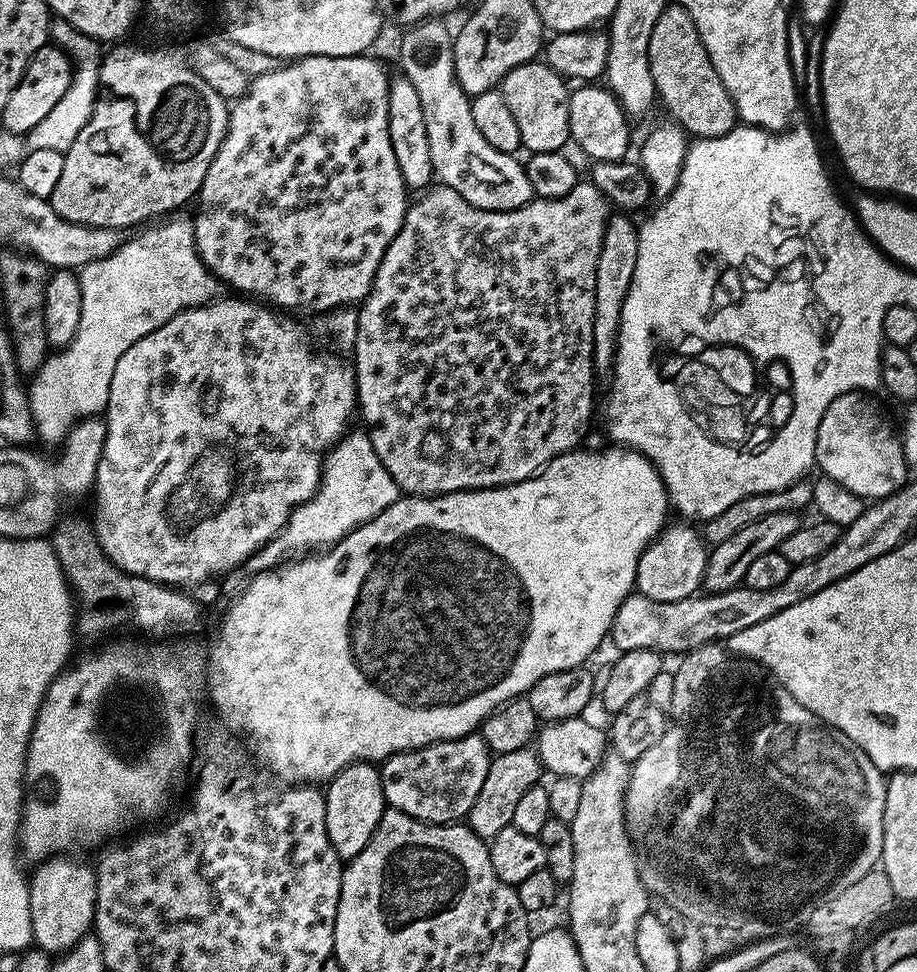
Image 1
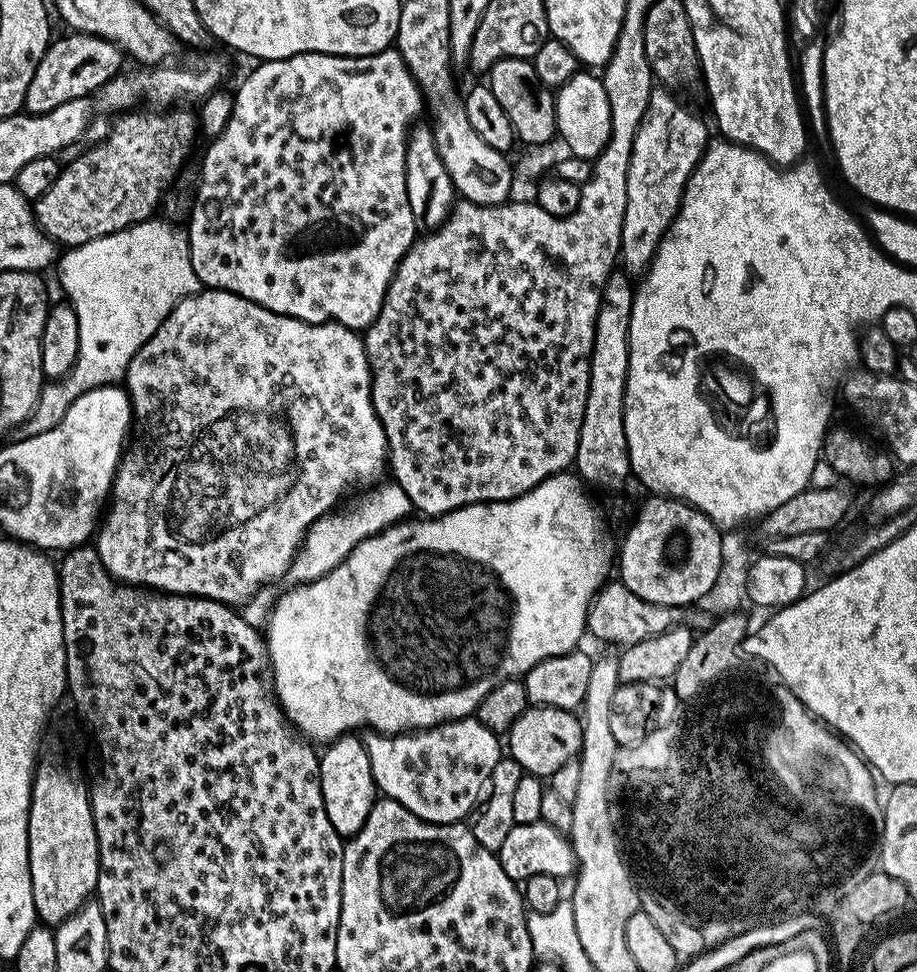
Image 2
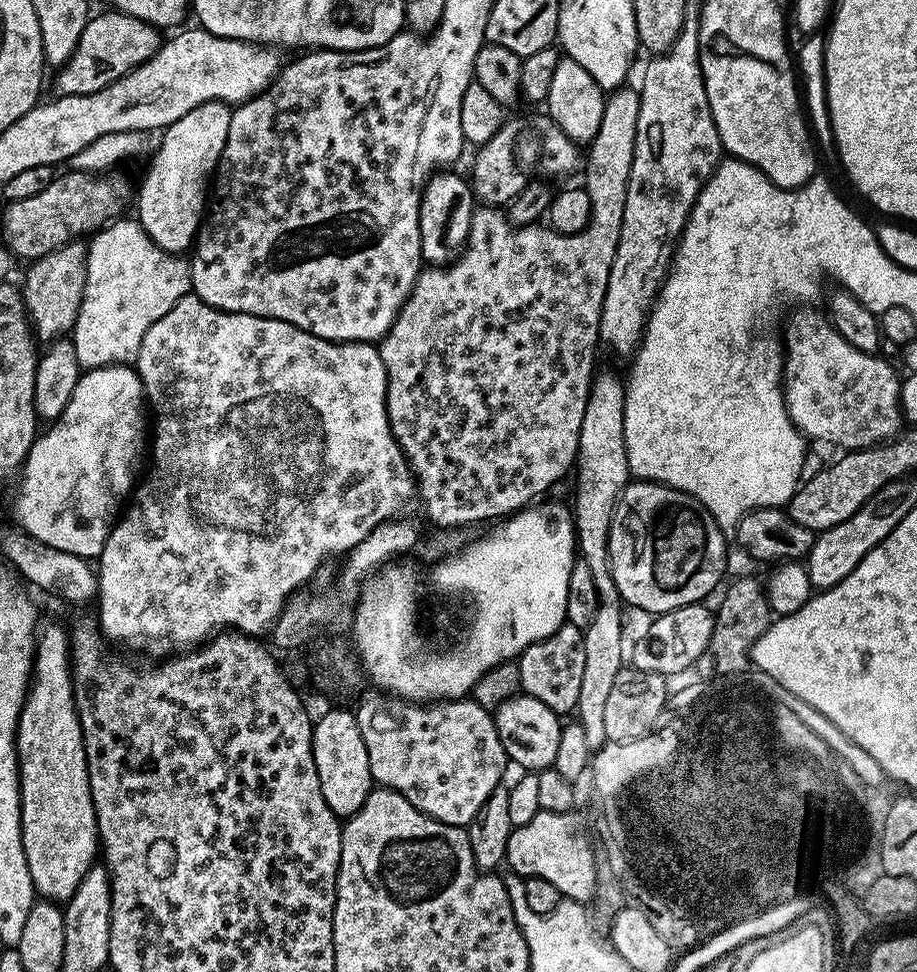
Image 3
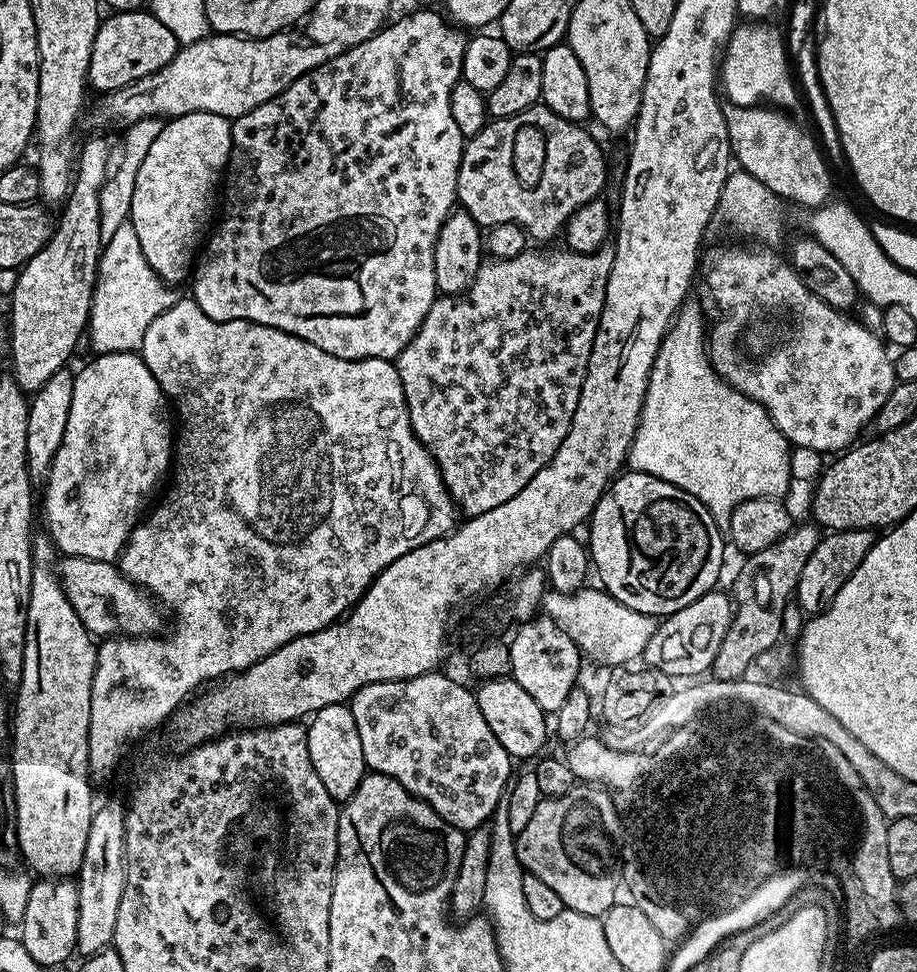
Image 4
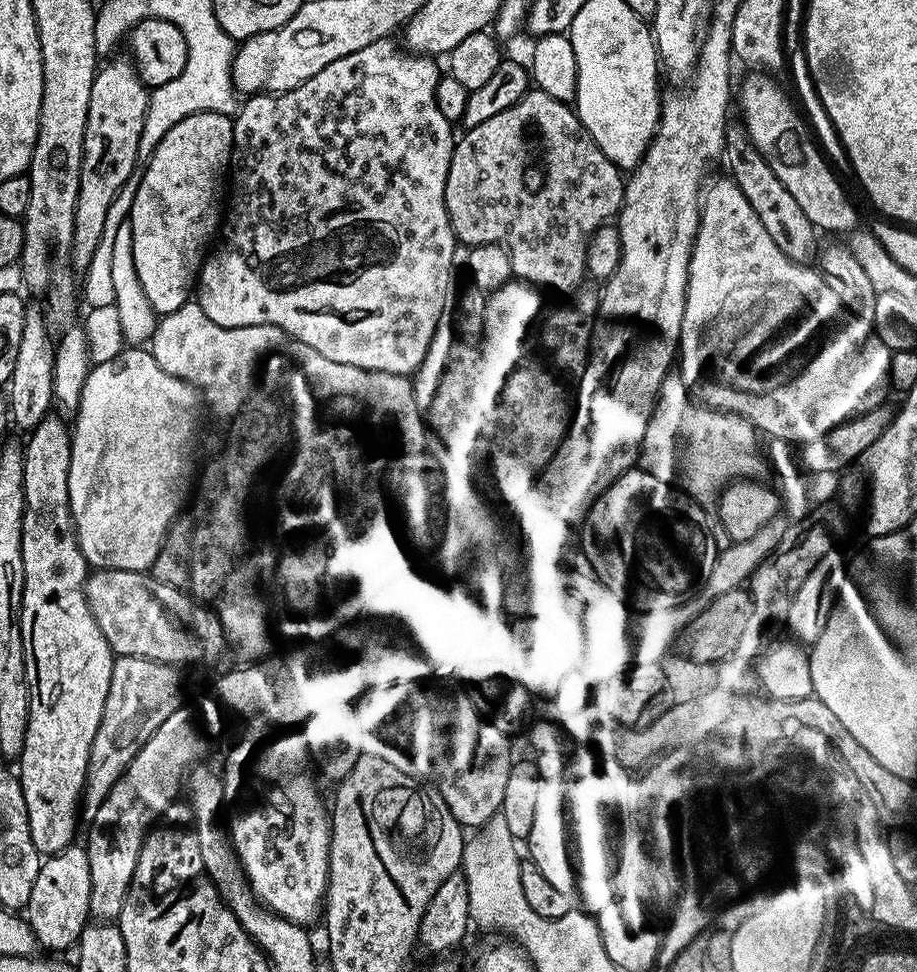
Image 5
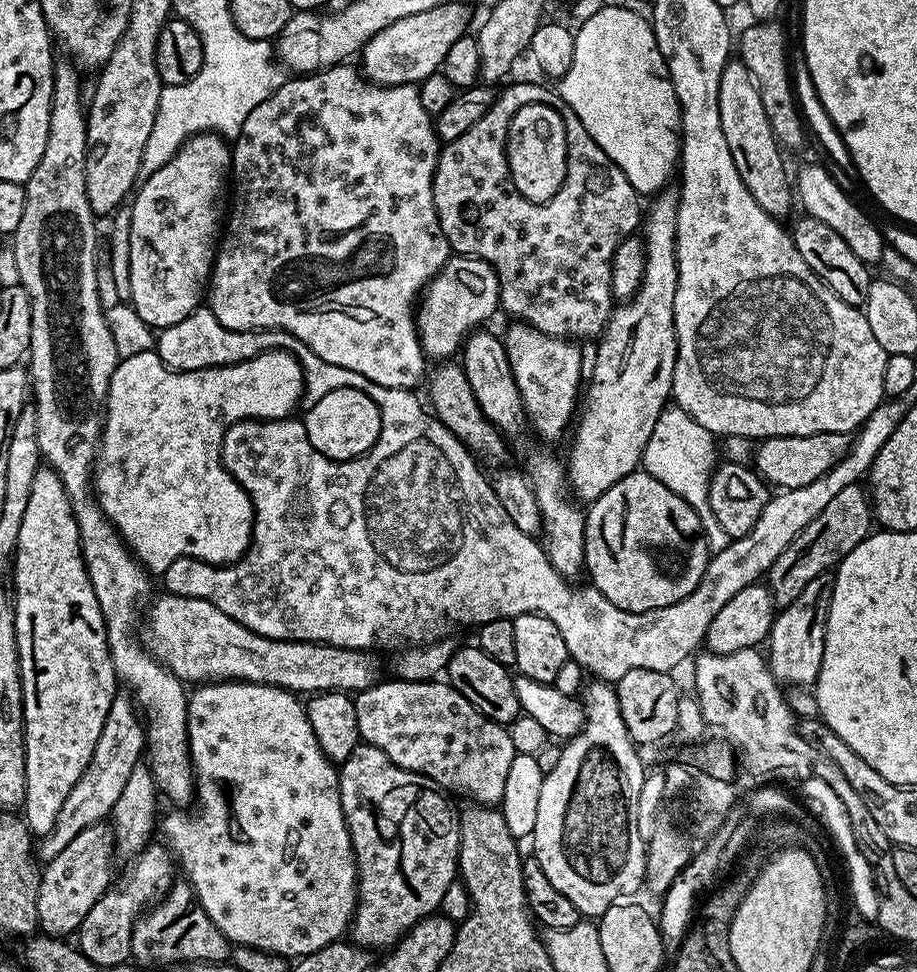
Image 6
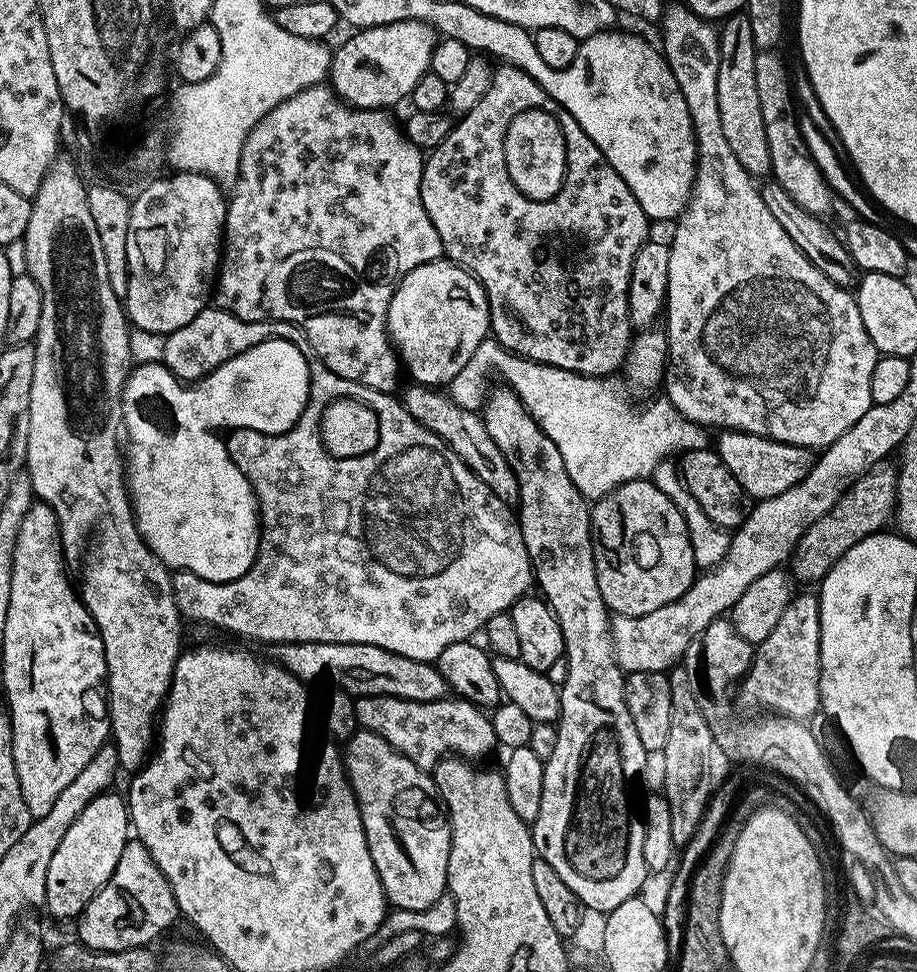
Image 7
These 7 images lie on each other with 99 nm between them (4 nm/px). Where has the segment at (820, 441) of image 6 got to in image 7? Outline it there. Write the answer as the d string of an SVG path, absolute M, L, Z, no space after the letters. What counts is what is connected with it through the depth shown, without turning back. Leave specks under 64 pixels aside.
M724 430L719 433L714 451L730 466L730 472L742 482L753 501L769 500L802 482L810 474L814 463L813 449L794 446L786 442L771 440L765 436L755 436L749 432Z

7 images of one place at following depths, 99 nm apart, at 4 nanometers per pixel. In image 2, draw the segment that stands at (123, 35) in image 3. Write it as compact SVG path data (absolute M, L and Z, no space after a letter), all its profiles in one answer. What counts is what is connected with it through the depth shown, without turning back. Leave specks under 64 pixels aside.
M72 32L67 35L61 40L59 38L53 39L42 54L42 58L38 62L38 70L34 70L34 78L30 78L30 87L26 90L23 106L25 113L34 116L46 114L66 102L74 102L83 96L92 96L106 81L111 80L121 71L120 63L125 63L126 57L116 44L111 44L109 40L103 40L85 32Z

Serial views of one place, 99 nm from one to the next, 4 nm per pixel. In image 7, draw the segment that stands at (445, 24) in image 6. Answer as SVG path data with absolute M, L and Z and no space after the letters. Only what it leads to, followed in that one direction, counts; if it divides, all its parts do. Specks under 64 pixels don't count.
M404 20L374 25L352 34L340 49L333 51L330 69L331 87L344 103L353 108L388 110L399 100L407 101L414 86L418 86L418 78L431 69L437 31L422 21Z

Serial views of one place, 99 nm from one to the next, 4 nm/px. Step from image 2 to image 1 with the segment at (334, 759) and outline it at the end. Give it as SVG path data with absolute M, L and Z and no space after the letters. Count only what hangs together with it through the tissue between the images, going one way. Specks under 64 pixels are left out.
M361 762L346 766L338 775L327 781L324 801L326 802L326 834L330 834L330 846L340 855L341 861L353 860L362 850L366 850L366 842L374 834L374 830L380 824L380 819L386 807L383 794L383 784L380 781L381 769L372 762Z

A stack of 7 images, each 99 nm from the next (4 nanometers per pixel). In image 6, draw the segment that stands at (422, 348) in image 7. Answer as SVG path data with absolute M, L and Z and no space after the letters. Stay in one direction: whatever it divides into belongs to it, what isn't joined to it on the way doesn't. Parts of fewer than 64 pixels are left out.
M449 255L448 261L442 266L442 270L428 283L418 300L416 312L416 331L420 333L420 344L424 348L425 357L443 361L461 351L464 337L473 331L483 320L491 318L500 308L500 280L496 272L484 260L479 260L474 255L458 256Z

